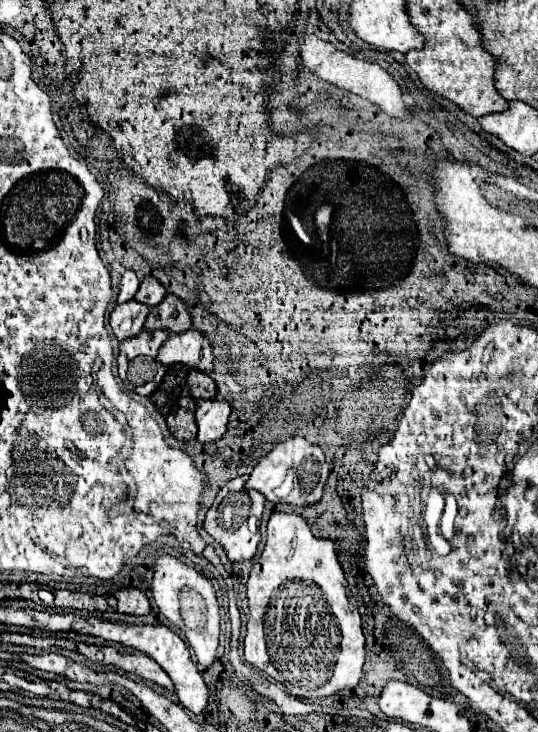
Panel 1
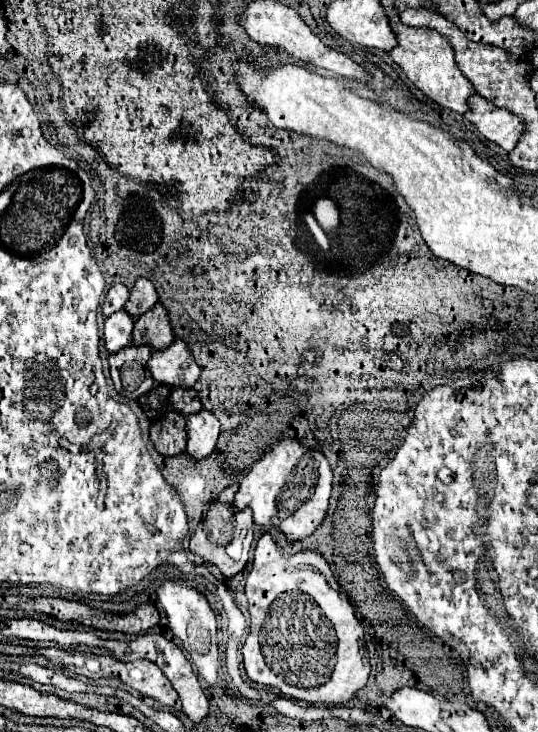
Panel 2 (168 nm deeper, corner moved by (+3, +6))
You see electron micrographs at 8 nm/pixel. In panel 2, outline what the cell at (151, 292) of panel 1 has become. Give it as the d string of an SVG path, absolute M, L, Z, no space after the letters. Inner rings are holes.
M141 277L141 279L137 279L137 283L131 289L131 297L125 303L125 311L131 313L133 317L141 317L157 303L157 299L159 299L159 295L157 295L153 283L149 279Z

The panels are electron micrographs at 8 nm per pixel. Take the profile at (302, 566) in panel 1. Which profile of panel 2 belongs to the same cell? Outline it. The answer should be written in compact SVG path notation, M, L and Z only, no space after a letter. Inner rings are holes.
M265 533L255 549L253 569L247 575L245 595L249 599L251 631L243 645L243 663L251 681L277 687L283 695L307 701L311 705L337 705L349 701L365 687L371 665L363 639L363 627L355 617L355 607L347 593L343 597L329 585L333 571L321 553L303 549L295 555L283 555L271 533Z

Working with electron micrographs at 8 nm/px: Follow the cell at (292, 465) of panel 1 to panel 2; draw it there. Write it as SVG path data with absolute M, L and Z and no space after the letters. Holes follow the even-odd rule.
M283 439L251 467L251 471L241 481L239 491L235 493L235 503L233 505L235 505L235 509L251 507L255 523L265 525L265 527L281 529L283 533L287 533L289 541L303 539L303 537L311 535L321 525L321 521L327 513L329 495L331 495L331 479L333 479L331 467L329 467L329 463L327 463L327 459L321 451L315 451L315 449L309 449L309 447L301 445L297 439ZM289 507L299 507L299 509L293 515L289 515Z

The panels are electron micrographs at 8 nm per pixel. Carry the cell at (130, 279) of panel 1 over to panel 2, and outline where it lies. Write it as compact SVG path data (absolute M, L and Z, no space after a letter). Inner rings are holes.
M117 283L109 289L105 301L103 301L103 315L109 317L111 313L115 311L121 311L123 305L127 303L127 297L129 297L129 287L123 285L123 283Z

